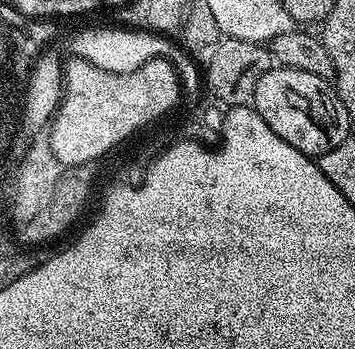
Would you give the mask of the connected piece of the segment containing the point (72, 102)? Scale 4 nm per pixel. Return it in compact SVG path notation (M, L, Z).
M153 58L148 65L140 70L138 75L133 73L123 73L118 75L110 75L109 73L97 68L94 65L86 65L86 60L81 59L80 62L72 62L69 66L69 90L68 98L65 100L65 107L62 107L62 115L57 119L57 158L63 158L66 162L79 160L82 156L77 154L75 150L75 142L77 138L84 138L81 132L83 128L91 128L91 124L99 124L99 130L113 130L111 140L107 142L112 145L117 142L122 135L129 135L130 131L137 128L144 130L156 118L161 118L173 105L177 102L177 97L182 97L181 85L178 82L178 74L173 68L172 63L166 58Z

